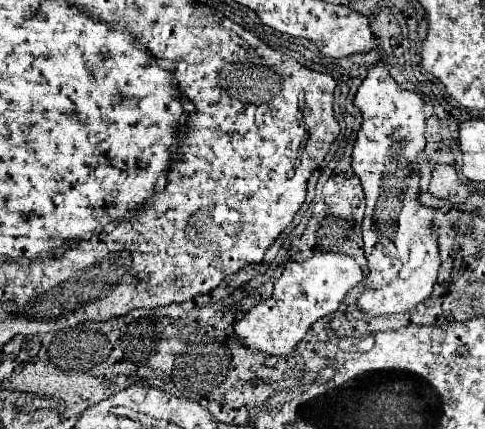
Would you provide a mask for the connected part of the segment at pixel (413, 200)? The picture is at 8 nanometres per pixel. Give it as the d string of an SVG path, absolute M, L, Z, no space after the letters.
M376 65L368 71L366 79L362 81L362 87L356 93L356 105L362 111L364 123L358 135L358 141L354 145L352 153L352 169L360 177L364 195L366 195L366 213L362 221L362 235L364 235L364 253L368 259L368 277L366 277L366 289L356 299L356 305L362 313L370 317L378 315L394 315L394 313L408 313L418 303L426 301L432 293L432 287L438 277L440 269L440 255L438 255L438 243L436 233L432 231L432 217L436 209L424 207L418 201L418 167L416 157L424 149L424 103L422 99L412 93L398 87L398 83L388 75L388 71L382 65Z

